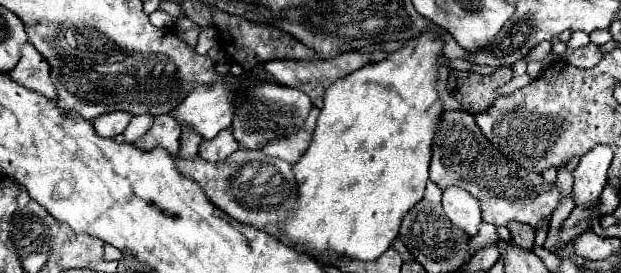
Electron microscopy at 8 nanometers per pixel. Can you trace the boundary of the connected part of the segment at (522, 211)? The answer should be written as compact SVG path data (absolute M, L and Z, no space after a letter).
M445 110L433 138L433 158L429 168L429 180L441 190L459 186L475 196L481 204L483 220L495 226L507 226L517 220L537 228L551 218L551 212L559 204L559 190L555 184L547 184L543 176L533 174L509 162L479 130L475 116L459 110Z

